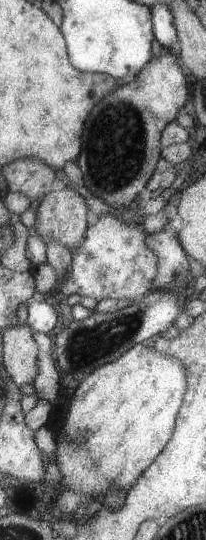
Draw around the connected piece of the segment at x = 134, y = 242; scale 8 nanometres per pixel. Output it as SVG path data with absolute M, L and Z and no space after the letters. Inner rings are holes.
M102 214L95 217L95 219L96 221L85 229L78 248L71 251L69 272L59 281L55 292L65 295L79 294L81 297L90 296L96 301L102 298L116 298L119 300L119 298L137 298L137 296L141 296L149 289L149 283L152 283L157 268L157 257L147 248L145 242L146 234L143 234L134 224L121 223L112 215Z

